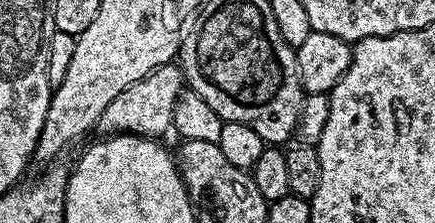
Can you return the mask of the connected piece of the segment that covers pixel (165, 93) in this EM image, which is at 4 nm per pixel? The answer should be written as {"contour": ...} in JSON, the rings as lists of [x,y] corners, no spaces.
{"contour":[[[174,62],[153,69],[141,81],[133,81],[129,89],[124,89],[118,97],[109,101],[105,113],[101,113],[97,127],[108,135],[145,135],[148,137],[163,137],[166,131],[173,127],[173,113],[179,96],[185,90],[185,80],[182,67]]]}

